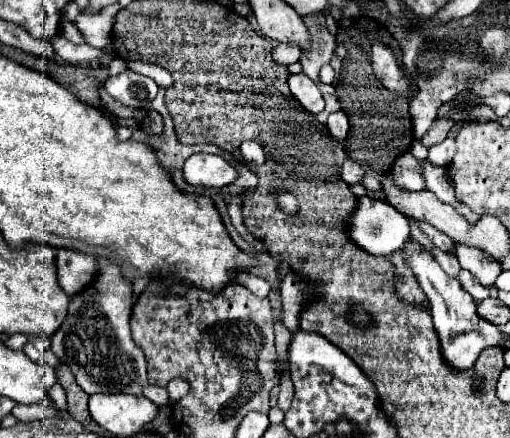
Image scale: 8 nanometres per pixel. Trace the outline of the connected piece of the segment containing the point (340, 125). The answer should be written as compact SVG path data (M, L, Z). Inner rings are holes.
M336 111L336 113L330 113L328 115L328 121L326 121L326 127L328 131L338 139L338 141L344 141L348 131L350 131L350 123L348 123L348 115L344 111Z

